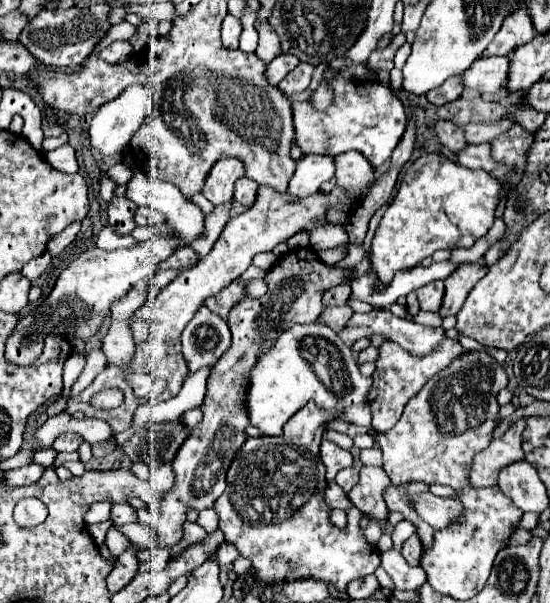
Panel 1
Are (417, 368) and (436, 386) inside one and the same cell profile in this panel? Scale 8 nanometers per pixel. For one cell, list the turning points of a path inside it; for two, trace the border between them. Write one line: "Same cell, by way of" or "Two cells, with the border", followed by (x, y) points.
Two cells, with the border (403, 409), (409, 402), (409, 399), (417, 395), (423, 388), (423, 385), (434, 374), (445, 369), (460, 354)

